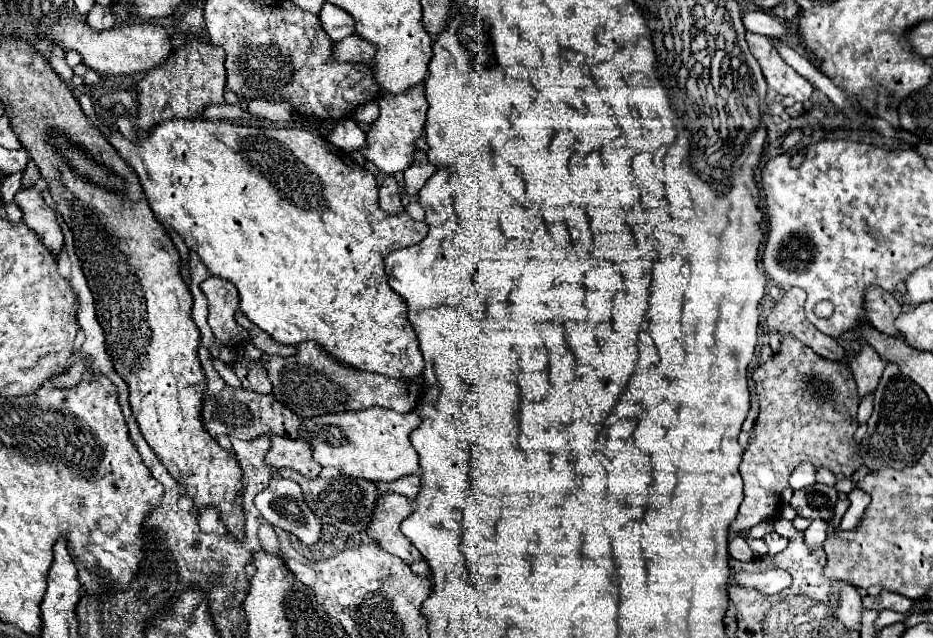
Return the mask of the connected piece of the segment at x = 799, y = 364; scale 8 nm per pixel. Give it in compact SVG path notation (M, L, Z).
M790 337L780 341L780 351L774 353L766 363L754 369L752 379L756 383L756 393L760 401L760 411L756 419L756 427L750 437L750 445L744 451L742 463L740 463L740 475L744 479L744 501L740 505L740 511L730 525L730 531L742 533L748 527L754 527L762 521L776 521L782 509L782 491L788 487L788 477L800 463L812 463L816 469L826 467L830 469L836 479L848 479L860 465L862 459L856 455L856 447L852 445L850 451L850 433L854 435L858 423L856 423L856 409L860 403L860 397L856 393L854 377L846 363L828 361L818 357L812 349L802 345L802 341Z

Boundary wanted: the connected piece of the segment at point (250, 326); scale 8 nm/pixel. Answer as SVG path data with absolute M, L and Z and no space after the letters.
M242 311L236 313L236 321L238 321L244 329L248 329L248 333L250 333L250 337L252 337L252 343L254 343L260 351L264 351L266 355L290 357L292 353L296 353L296 347L292 347L292 345L282 345L282 343L274 341L268 333L264 333L260 327L256 327Z

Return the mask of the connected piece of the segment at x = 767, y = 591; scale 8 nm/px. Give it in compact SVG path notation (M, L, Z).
M772 567L768 571L760 571L760 573L748 573L748 571L734 573L734 581L742 587L750 587L750 589L760 591L762 595L776 595L782 589L790 587L792 577L786 571Z

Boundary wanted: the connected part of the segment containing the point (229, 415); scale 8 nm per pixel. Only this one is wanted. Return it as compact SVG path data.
M226 385L218 397L206 397L202 405L202 419L212 437L230 435L238 439L256 439L260 435L282 435L290 439L298 439L298 431L302 427L302 419L276 401L274 395L262 395L256 391L232 389Z

